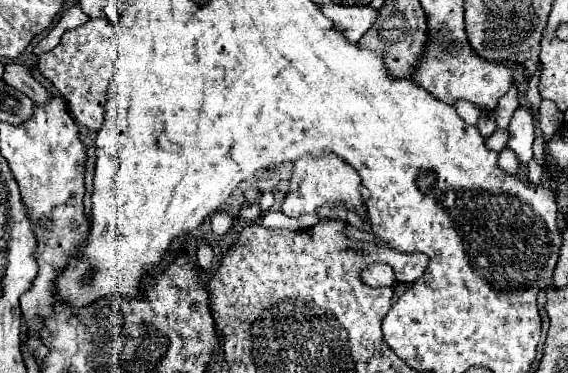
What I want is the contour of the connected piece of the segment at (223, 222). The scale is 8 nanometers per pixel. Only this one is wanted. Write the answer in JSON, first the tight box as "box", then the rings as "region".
{"box":[214,212,232,234],"region":[[[216,212],[214,214],[214,234],[226,234],[232,226],[232,216],[228,212]]]}

